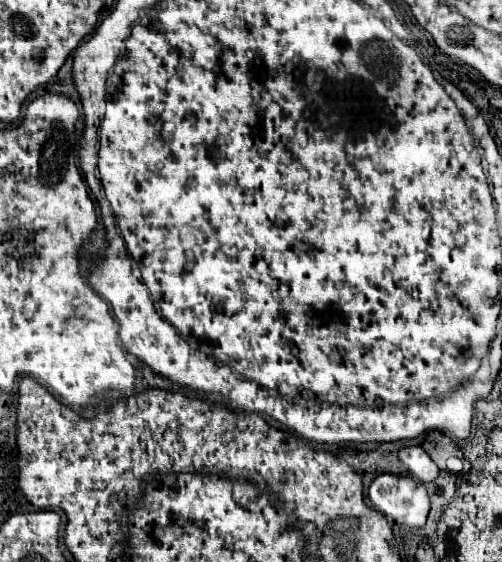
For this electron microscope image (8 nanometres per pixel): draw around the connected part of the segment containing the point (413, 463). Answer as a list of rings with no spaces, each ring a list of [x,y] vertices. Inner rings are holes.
[[[402,447],[400,449],[400,461],[404,467],[422,483],[430,483],[438,477],[438,465],[428,457],[428,453],[422,447]]]

